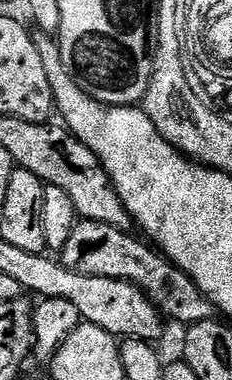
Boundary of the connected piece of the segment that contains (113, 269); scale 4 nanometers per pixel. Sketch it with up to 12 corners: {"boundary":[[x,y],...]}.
{"boundary":[[78,220],[59,260],[130,281],[181,327],[214,320],[178,265],[132,232]]}

